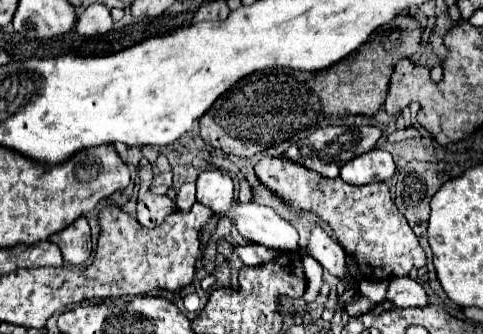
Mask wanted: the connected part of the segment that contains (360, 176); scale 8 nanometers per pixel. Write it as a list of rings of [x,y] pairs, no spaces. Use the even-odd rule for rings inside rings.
[[[374,148],[370,152],[364,152],[352,160],[348,160],[340,168],[340,178],[346,184],[362,186],[362,184],[374,184],[384,182],[394,174],[394,158],[390,152]]]

